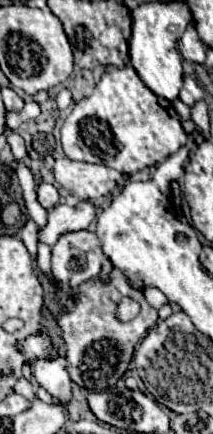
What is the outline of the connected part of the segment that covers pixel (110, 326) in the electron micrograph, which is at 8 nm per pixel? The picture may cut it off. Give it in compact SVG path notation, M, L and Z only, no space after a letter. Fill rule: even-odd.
M113 270L109 284L89 280L79 288L73 288L73 294L77 294L75 306L71 308L71 312L59 316L59 326L63 330L63 340L67 346L69 376L75 384L87 390L111 388L125 374L135 344L157 324L157 310L147 304L143 292L129 286L127 278L119 270ZM125 296L133 298L141 306L141 312L135 316L135 320L129 322L121 322L115 314L119 300Z

